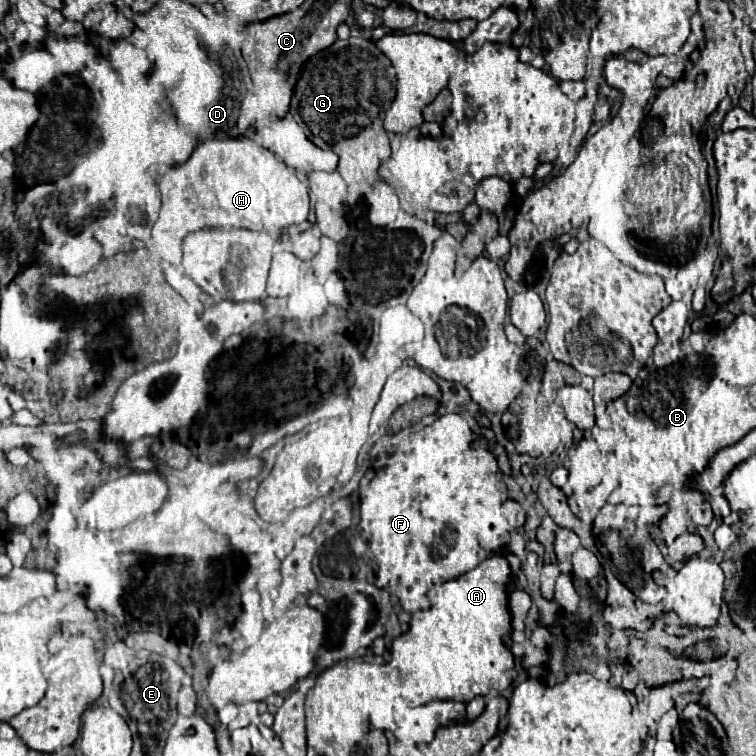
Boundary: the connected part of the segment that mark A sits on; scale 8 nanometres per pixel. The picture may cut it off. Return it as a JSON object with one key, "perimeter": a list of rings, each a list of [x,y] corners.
{"perimeter":[[[491,556],[479,562],[471,572],[459,576],[459,580],[447,580],[431,588],[431,608],[415,612],[409,624],[409,632],[393,640],[391,660],[383,666],[359,662],[351,668],[351,682],[357,692],[363,696],[369,708],[369,722],[377,730],[395,730],[401,714],[411,706],[421,706],[431,700],[455,700],[465,704],[471,698],[485,696],[501,684],[509,684],[515,678],[513,656],[503,648],[501,636],[511,632],[511,614],[509,614],[509,586],[511,570],[503,556]]]}

